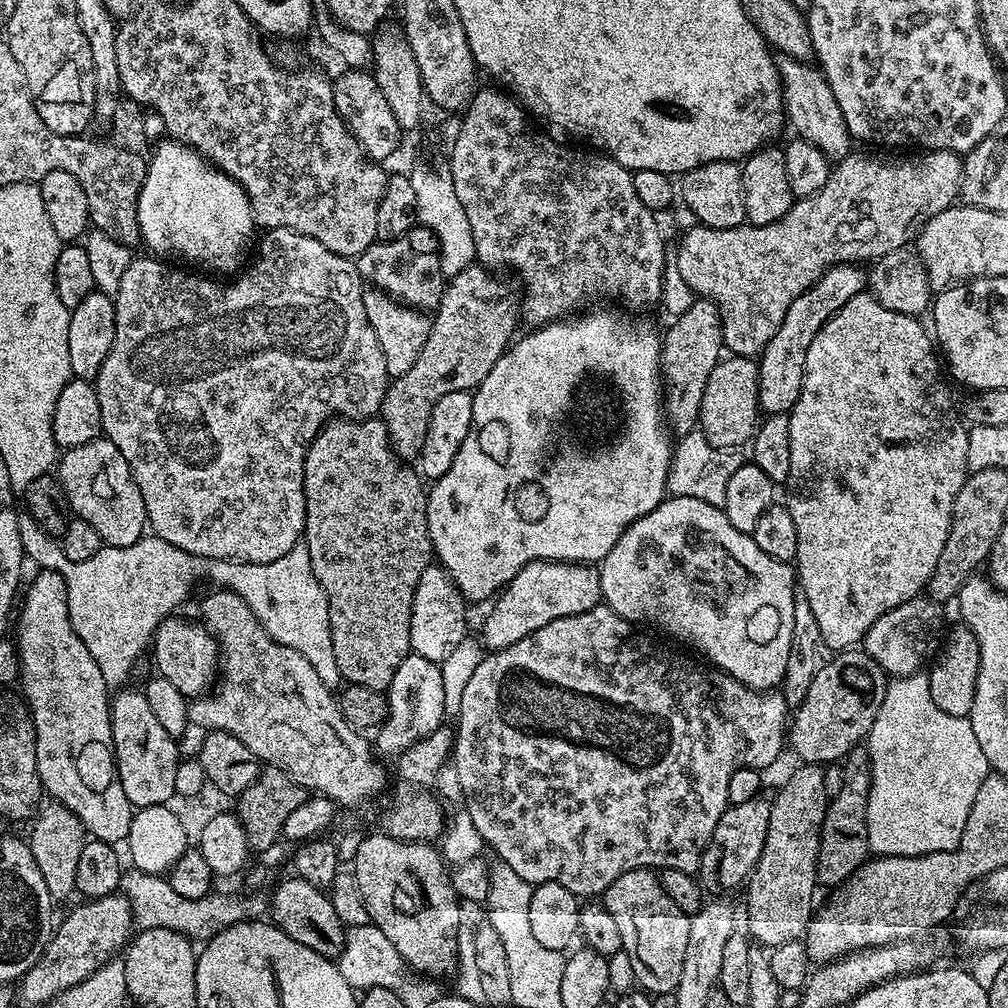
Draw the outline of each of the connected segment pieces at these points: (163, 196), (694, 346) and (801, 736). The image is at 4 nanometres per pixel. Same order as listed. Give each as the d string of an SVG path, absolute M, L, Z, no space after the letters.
M171 138L161 139L160 142L161 144L153 150L152 157L147 157L148 173L142 182L136 207L140 240L148 243L148 248L152 251L149 253L157 257L171 258L173 261L185 260L188 264L197 264L200 267L197 269L208 274L239 273L249 259L248 247L251 244L253 247L254 244L252 231L257 231L258 228L246 190L242 190L242 186L233 176L227 176L212 161L199 156L187 144L181 144L179 140Z
M693 299L692 305L681 317L673 319L665 331L660 345L660 371L662 373L662 412L673 433L685 434L697 427L700 406L710 370L722 359L725 351L720 312L711 300Z
M837 651L832 660L818 670L814 682L810 682L810 690L806 690L806 698L802 698L800 705L791 713L786 728L786 744L790 752L792 748L797 761L821 766L835 764L843 761L851 748L867 741L868 732L878 718L878 710L882 710L882 698L886 698L889 679L882 666L878 666L878 662L874 662L874 658L867 656L864 651Z

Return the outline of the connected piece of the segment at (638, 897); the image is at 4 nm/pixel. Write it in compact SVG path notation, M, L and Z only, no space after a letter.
M646 868L623 872L602 893L602 903L622 933L624 951L634 966L637 985L649 994L675 992L682 978L686 942L690 942L690 918L662 890L659 875Z

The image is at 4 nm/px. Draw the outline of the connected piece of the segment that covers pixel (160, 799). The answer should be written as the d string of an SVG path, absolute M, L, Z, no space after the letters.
M143 691L120 692L111 697L112 741L116 751L116 769L130 798L133 809L167 805L175 790L175 775L182 761L182 754L176 749L177 737L166 734L158 722L150 702L146 702Z

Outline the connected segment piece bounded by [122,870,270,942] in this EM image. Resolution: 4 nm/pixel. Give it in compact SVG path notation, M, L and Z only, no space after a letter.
M137 870L125 871L122 881L123 895L128 897L128 901L132 903L132 914L134 924L137 929L145 929L152 927L168 927L170 930L178 931L182 935L191 938L193 941L207 942L212 937L218 935L224 928L229 928L231 924L241 924L244 920L260 920L261 917L269 911L270 900L264 894L250 894L254 896L235 896L232 892L213 891L211 894L202 898L182 898L182 894L174 891L174 886L168 884L167 879L163 875L152 875Z

